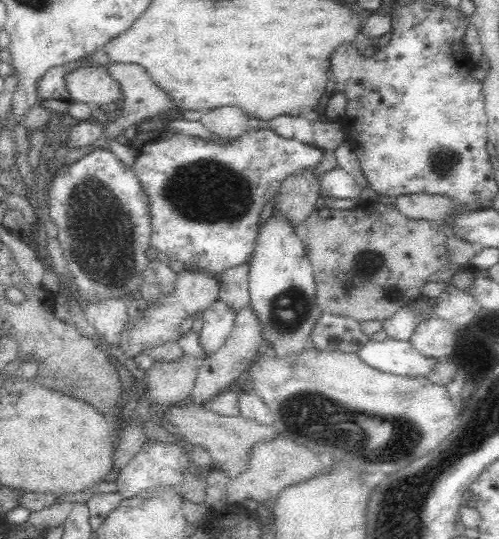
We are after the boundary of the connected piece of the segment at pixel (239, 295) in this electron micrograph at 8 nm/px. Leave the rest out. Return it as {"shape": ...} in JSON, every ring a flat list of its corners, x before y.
{"shape":[[245,262,218,274,219,299,236,311,250,302,249,271,250,265]]}

